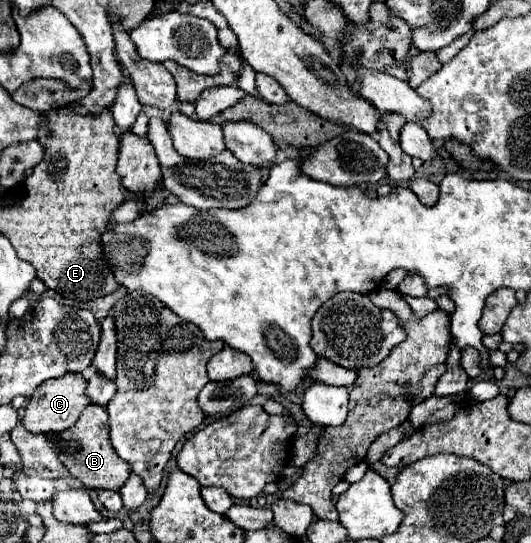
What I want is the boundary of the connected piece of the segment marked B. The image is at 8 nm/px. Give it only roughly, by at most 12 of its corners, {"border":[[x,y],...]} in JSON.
{"border":[[106,407],[62,431],[58,457],[86,489],[118,489],[130,467],[110,445]]}

